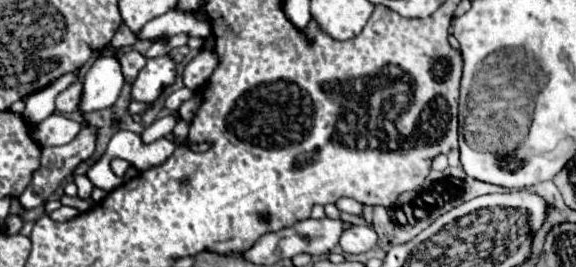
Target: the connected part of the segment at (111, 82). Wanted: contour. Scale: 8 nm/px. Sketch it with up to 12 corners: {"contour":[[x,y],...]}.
{"contour":[[118,58],[84,76],[80,112],[110,108],[124,86]]}

